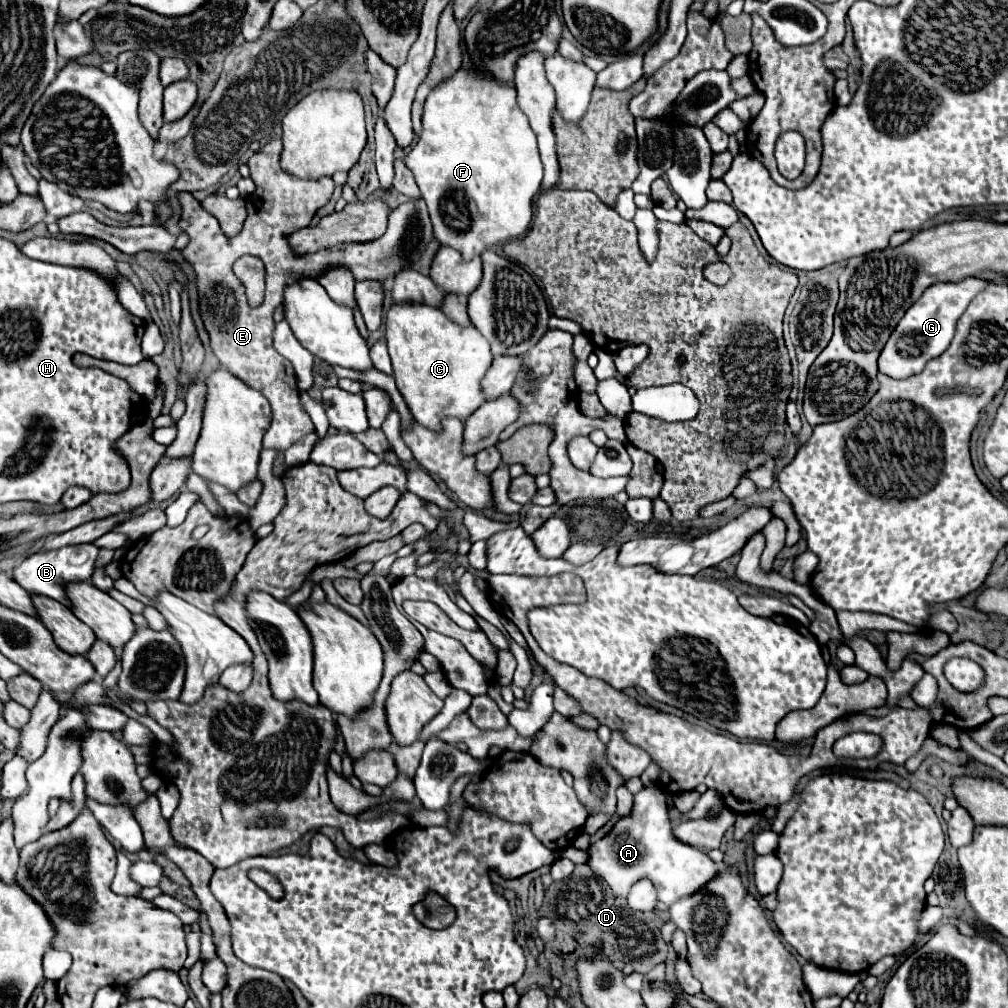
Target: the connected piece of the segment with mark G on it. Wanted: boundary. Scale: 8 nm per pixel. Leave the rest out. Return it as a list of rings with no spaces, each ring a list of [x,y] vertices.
[[[965,278],[957,284],[933,284],[929,286],[921,298],[905,312],[905,316],[895,326],[891,338],[887,340],[885,348],[879,356],[879,372],[891,378],[909,378],[913,374],[919,374],[925,364],[937,356],[941,356],[955,332],[955,324],[959,316],[965,312],[967,304],[973,300],[973,296],[985,288],[985,280],[979,278]]]

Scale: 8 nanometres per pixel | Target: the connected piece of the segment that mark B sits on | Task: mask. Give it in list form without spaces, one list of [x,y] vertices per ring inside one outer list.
[[[79,544],[79,546],[65,546],[59,550],[39,550],[31,556],[27,556],[19,566],[13,570],[13,580],[25,588],[29,594],[43,594],[49,596],[65,606],[71,606],[63,586],[71,580],[91,580],[91,574],[95,570],[95,558],[99,548],[95,544]]]

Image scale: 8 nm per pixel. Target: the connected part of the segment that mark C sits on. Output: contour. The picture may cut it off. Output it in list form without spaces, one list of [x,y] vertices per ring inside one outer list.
[[[405,302],[393,304],[387,310],[385,340],[397,388],[421,426],[441,430],[443,416],[465,420],[485,402],[479,382],[489,370],[493,356],[489,342],[485,342],[477,328],[449,322],[439,308]]]

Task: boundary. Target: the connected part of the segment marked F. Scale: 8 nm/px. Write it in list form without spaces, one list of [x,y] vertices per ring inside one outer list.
[[[459,68],[429,92],[423,110],[423,130],[413,150],[405,156],[405,164],[413,172],[429,208],[433,232],[439,244],[459,250],[463,258],[469,260],[491,246],[521,238],[533,220],[533,200],[541,192],[543,164],[539,158],[537,138],[527,116],[517,106],[515,86]]]

